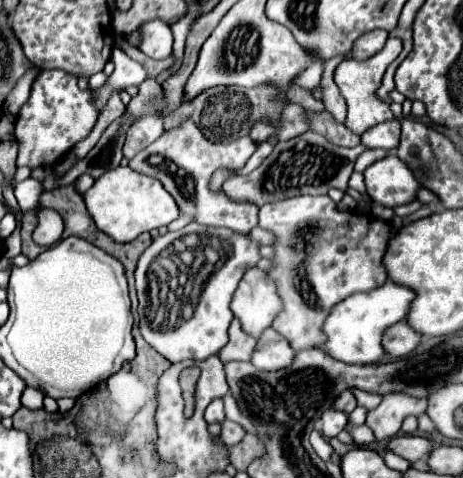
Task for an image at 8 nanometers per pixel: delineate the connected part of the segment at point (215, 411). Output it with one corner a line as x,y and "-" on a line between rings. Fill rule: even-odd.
214,399
214,401
206,407
204,419
206,419
206,423
220,423
220,421
224,421
224,407
222,407
222,399

